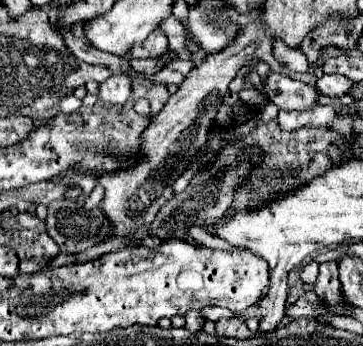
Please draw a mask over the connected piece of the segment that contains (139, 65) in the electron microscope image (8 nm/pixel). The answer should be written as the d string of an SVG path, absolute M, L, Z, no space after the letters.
M169 51L163 59L159 59L159 61L147 61L147 59L133 59L131 61L131 67L133 67L133 71L135 73L145 73L145 75L151 75L151 73L155 73L155 71L159 71L167 61L171 61L173 59L173 51Z

